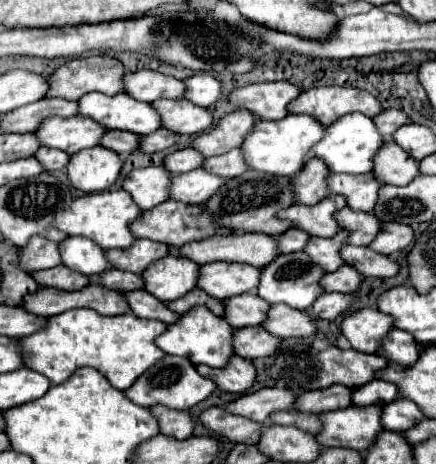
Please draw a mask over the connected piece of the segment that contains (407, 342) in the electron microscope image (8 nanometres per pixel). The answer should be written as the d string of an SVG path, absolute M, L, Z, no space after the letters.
M397 328L389 330L385 340L381 342L379 350L375 354L381 354L385 356L387 360L395 362L395 364L401 364L401 366L411 366L417 358L419 358L419 346L417 342L413 342L413 336L411 334L405 334Z

